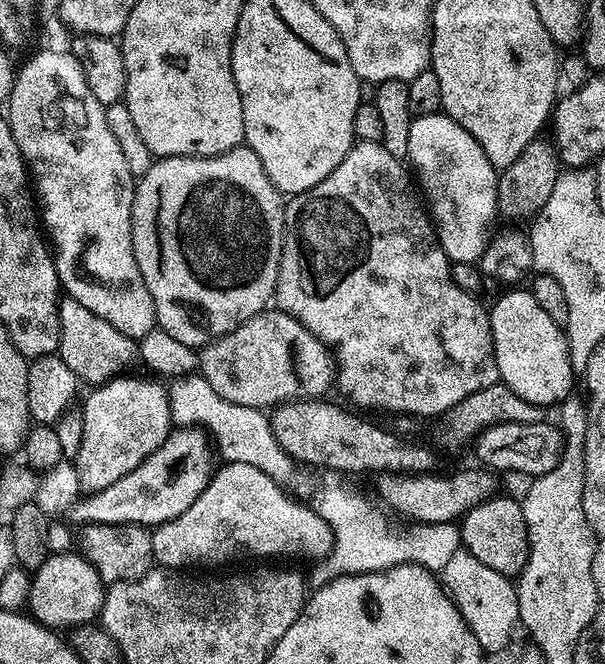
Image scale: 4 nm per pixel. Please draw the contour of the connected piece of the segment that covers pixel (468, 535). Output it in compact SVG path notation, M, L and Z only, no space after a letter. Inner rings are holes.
M498 494L474 506L474 510L470 510L462 517L459 527L463 547L470 554L474 554L478 562L483 562L485 566L490 566L490 570L498 570L498 574L509 578L519 577L523 572L528 561L530 545L524 509L519 499L507 500L503 494Z

